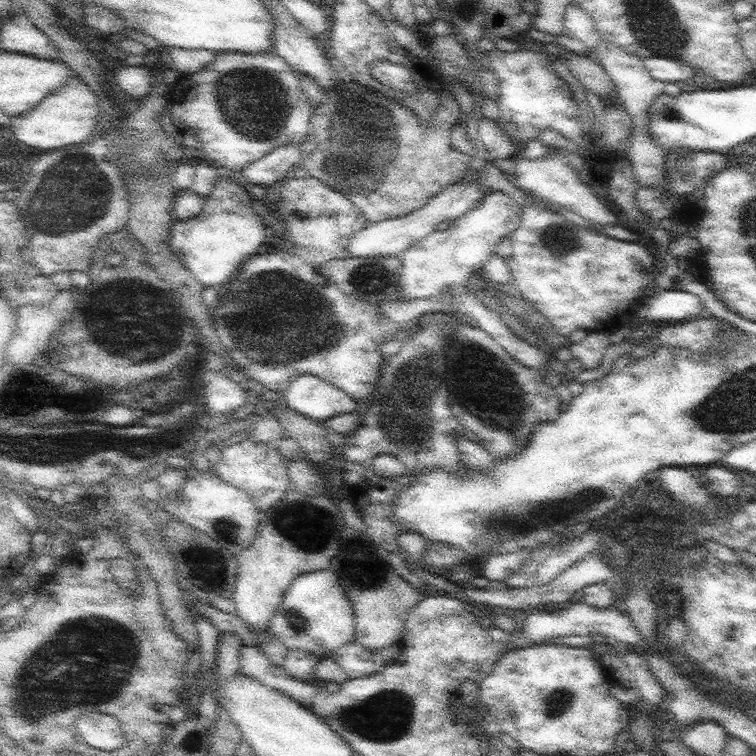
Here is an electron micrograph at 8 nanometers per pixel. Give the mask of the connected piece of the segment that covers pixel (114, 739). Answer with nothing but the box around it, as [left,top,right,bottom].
[76,711,126,752]

